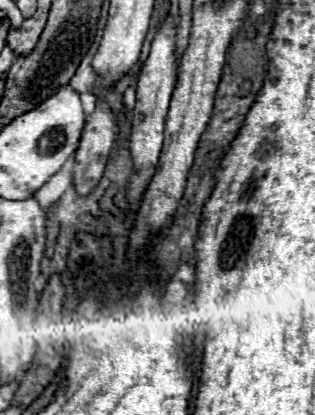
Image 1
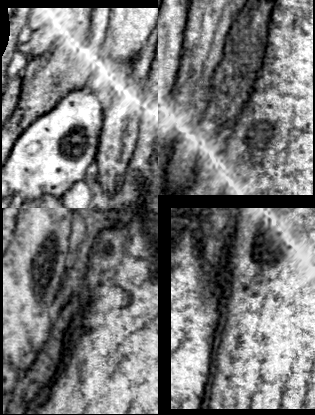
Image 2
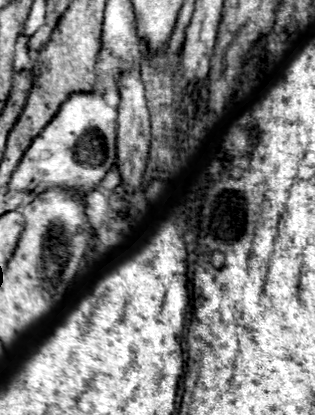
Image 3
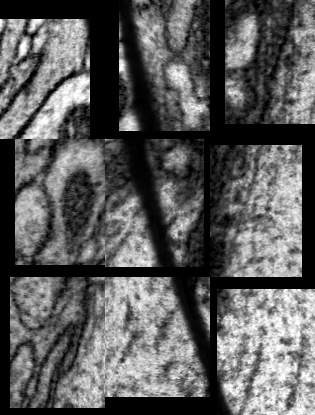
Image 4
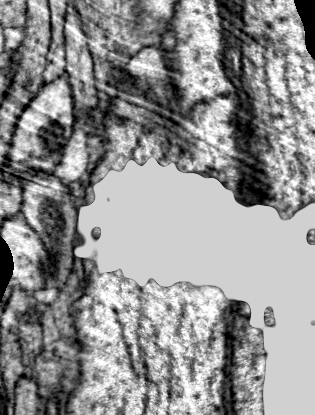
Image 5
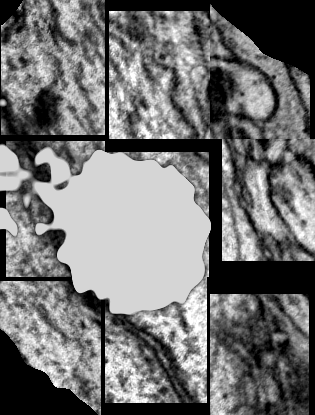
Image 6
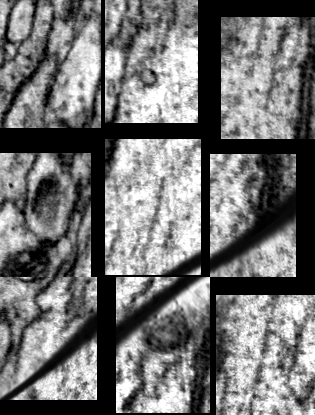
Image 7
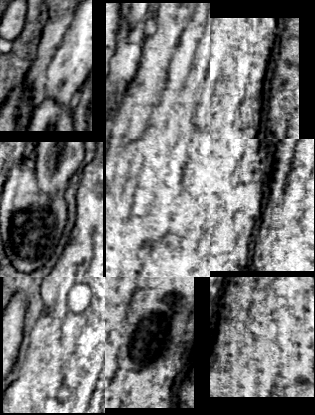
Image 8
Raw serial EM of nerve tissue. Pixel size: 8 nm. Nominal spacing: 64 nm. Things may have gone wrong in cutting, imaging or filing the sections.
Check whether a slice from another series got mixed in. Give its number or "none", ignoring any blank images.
none

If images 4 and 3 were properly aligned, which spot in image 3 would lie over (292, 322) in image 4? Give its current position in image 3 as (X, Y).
(286, 291)

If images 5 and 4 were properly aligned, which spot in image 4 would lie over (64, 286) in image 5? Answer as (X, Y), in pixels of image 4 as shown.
(79, 255)

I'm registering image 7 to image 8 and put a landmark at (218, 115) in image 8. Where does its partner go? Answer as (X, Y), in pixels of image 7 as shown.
(253, 129)

